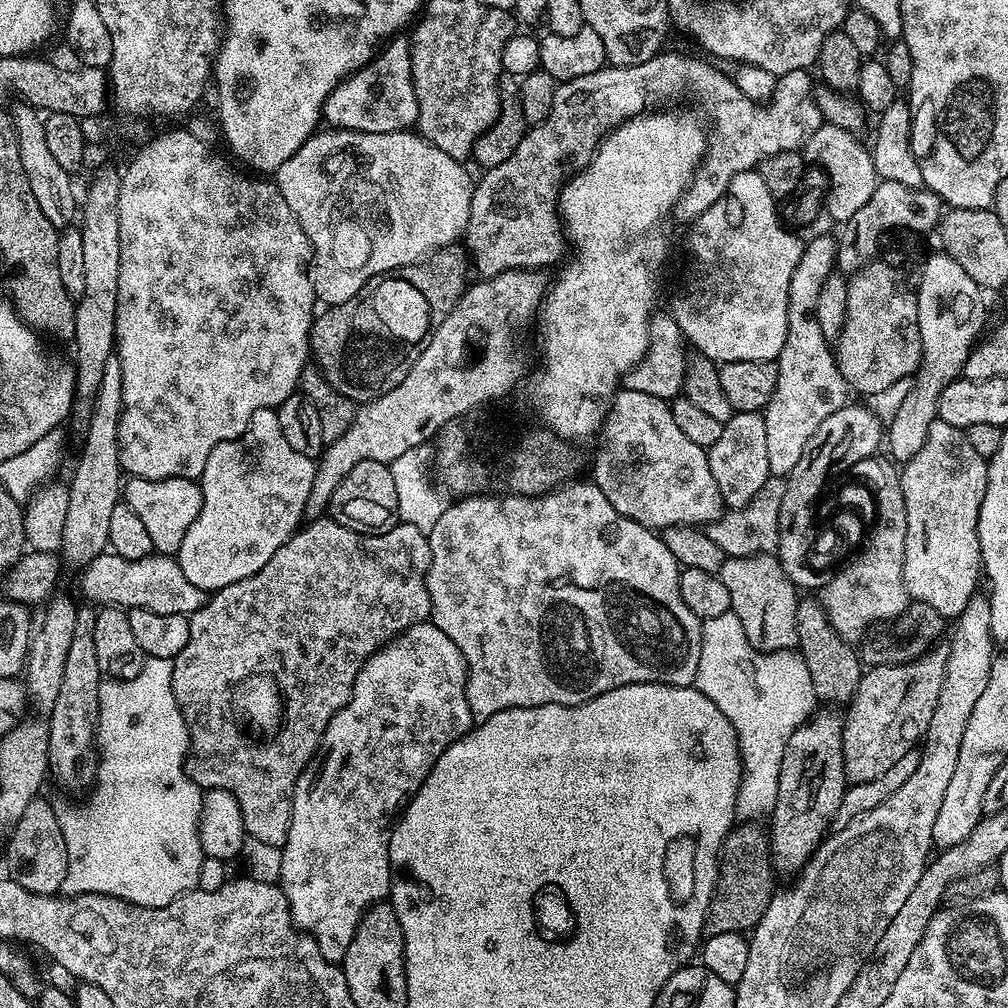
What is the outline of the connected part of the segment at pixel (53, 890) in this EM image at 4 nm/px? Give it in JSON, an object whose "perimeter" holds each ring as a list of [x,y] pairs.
{"perimeter":[[[37,798],[26,806],[26,814],[11,829],[12,841],[8,844],[7,875],[18,886],[26,886],[34,894],[54,896],[60,892],[68,869],[68,851],[61,817],[56,817],[52,804],[45,798]]]}

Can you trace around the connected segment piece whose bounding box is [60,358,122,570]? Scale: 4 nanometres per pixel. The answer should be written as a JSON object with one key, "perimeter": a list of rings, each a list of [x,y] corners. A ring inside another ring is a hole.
{"perimeter":[[[119,359],[103,361],[100,372],[100,385],[96,388],[96,402],[92,406],[92,417],[88,420],[88,433],[84,436],[84,449],[80,461],[72,472],[72,480],[67,481],[70,506],[66,510],[66,526],[62,530],[62,560],[75,570],[82,570],[94,558],[103,556],[109,547],[110,517],[116,504],[122,500],[122,469],[120,467],[120,415],[122,414],[122,366]]]}

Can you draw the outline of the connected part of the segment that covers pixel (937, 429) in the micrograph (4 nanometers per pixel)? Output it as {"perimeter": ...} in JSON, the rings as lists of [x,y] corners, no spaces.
{"perimeter":[[[937,419],[932,423],[930,430],[926,434],[926,446],[922,446],[922,450],[918,450],[918,454],[914,454],[914,458],[910,458],[907,464],[900,468],[900,485],[902,486],[902,498],[906,502],[906,558],[904,559],[904,585],[908,591],[908,595],[915,601],[915,603],[917,600],[918,603],[925,604],[928,608],[933,608],[933,610],[940,616],[949,616],[949,618],[958,617],[966,610],[970,598],[977,595],[978,588],[976,588],[976,583],[981,583],[982,580],[980,543],[978,542],[978,522],[980,521],[982,498],[986,494],[986,486],[988,485],[988,461],[980,457],[974,450],[974,446],[970,446],[970,438],[965,429],[955,428],[954,426],[950,426],[950,422],[942,422]]]}

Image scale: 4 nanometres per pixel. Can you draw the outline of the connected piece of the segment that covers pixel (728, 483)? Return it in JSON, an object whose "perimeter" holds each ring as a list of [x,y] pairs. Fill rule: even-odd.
{"perimeter":[[[733,411],[731,418],[724,423],[718,442],[706,451],[710,474],[714,474],[714,482],[718,482],[718,490],[729,509],[746,506],[772,475],[770,457],[766,455],[766,422],[759,412]]]}

